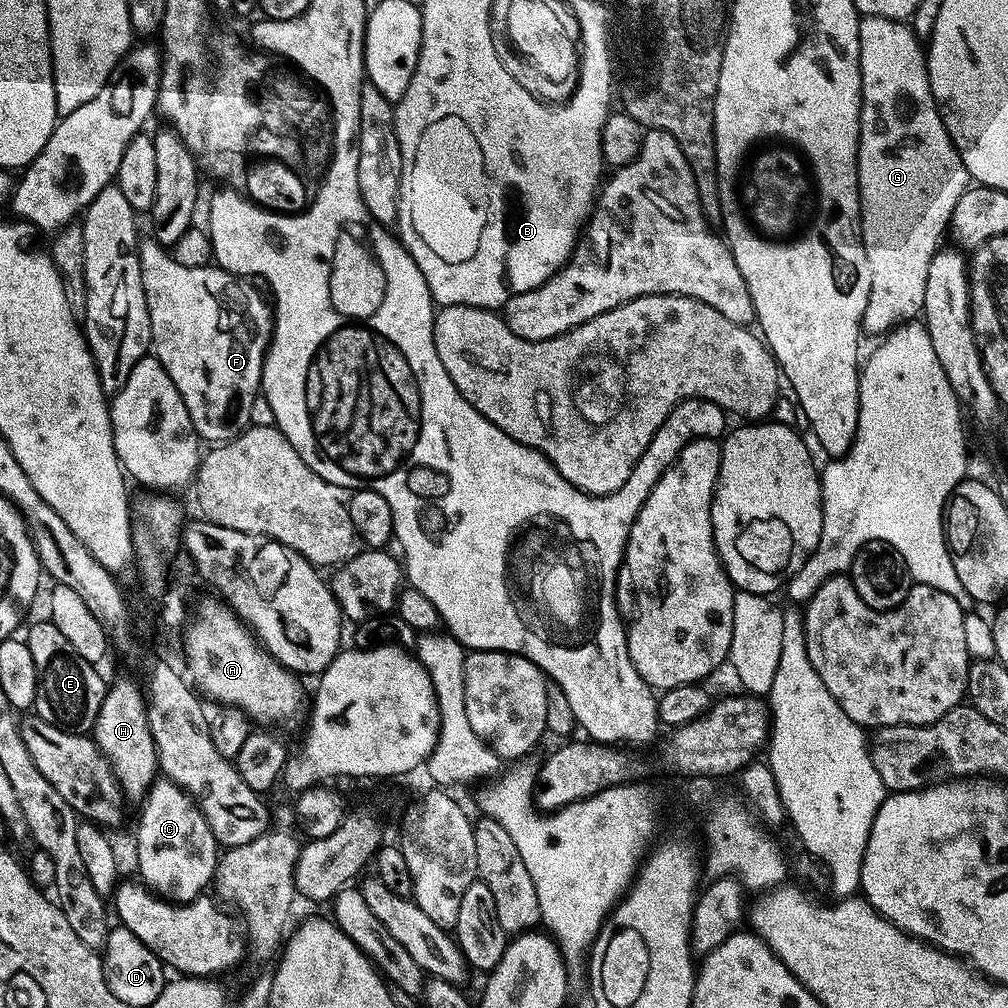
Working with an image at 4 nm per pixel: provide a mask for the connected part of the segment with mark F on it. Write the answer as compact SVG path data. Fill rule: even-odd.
M151 238L140 241L140 265L150 310L151 351L162 362L166 374L174 378L174 386L178 386L178 394L182 394L186 410L190 410L197 436L208 446L237 440L251 421L252 407L262 392L264 359L268 356L274 335L273 305L266 296L264 301L263 294L252 285L255 283L233 276L219 266L191 268L188 264L179 264L169 249Z

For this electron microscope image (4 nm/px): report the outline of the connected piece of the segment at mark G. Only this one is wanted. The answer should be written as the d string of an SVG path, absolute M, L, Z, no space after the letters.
M863 17L859 28L860 65L862 66L863 80L863 113L860 115L860 150L859 150L859 182L860 182L860 232L864 236L864 249L866 258L870 262L870 302L866 306L866 314L862 325L865 337L876 336L883 338L901 324L913 323L923 313L926 302L926 282L930 278L930 262L937 252L941 251L940 242L946 238L952 223L952 216L962 196L966 195L973 183L962 155L956 149L955 142L944 125L940 108L936 104L934 94L931 92L928 66L926 63L926 48L920 45L920 40L908 29L909 25L899 20Z

